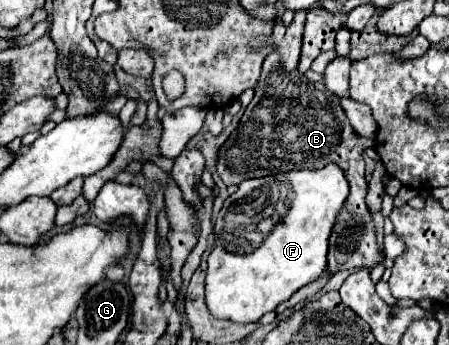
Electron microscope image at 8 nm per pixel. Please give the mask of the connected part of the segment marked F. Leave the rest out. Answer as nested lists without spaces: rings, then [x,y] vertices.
[[[328,164],[320,170],[296,170],[244,180],[238,186],[238,192],[224,200],[224,206],[214,222],[216,248],[208,256],[208,270],[204,280],[208,312],[214,318],[240,324],[258,322],[266,312],[272,312],[278,304],[286,302],[296,290],[320,278],[326,270],[328,236],[346,196],[348,182],[336,164]]]

